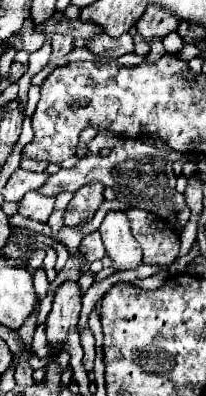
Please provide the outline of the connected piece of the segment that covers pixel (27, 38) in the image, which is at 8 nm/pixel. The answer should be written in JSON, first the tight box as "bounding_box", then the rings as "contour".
{"bounding_box":[19,21,45,53],"contour":[[[27,21],[27,23],[23,25],[21,33],[19,33],[19,47],[21,47],[23,51],[27,51],[27,53],[33,53],[33,51],[39,51],[39,49],[41,49],[43,41],[45,41],[45,37],[43,37],[41,33],[35,33],[31,21]]]}

